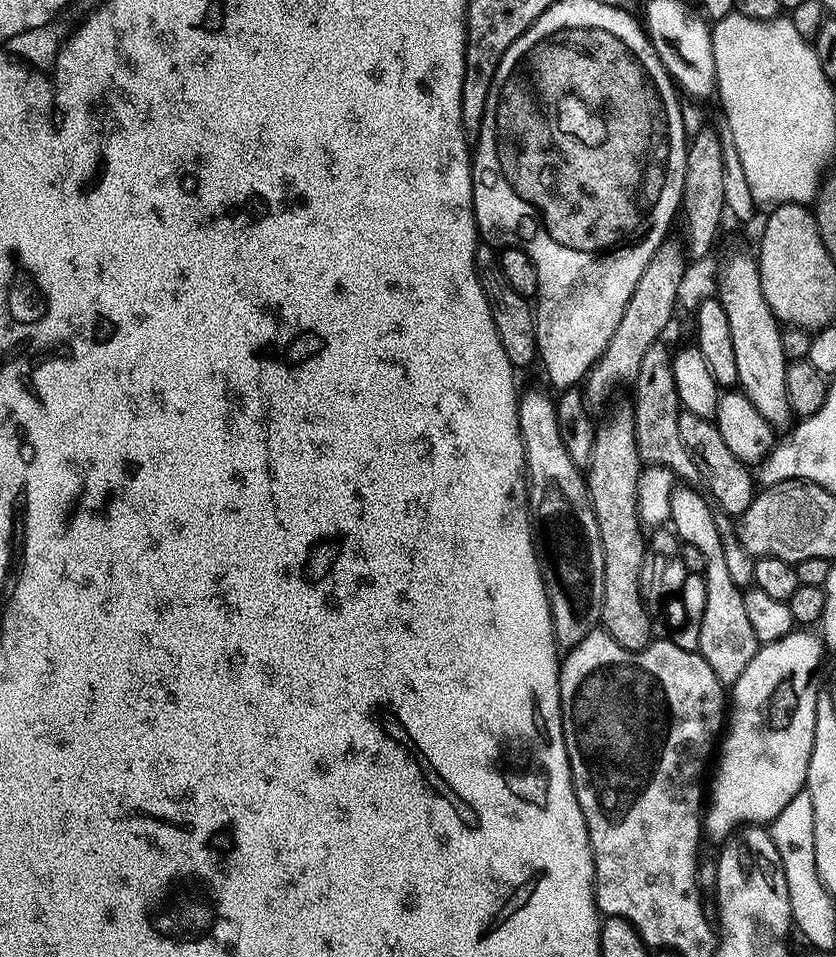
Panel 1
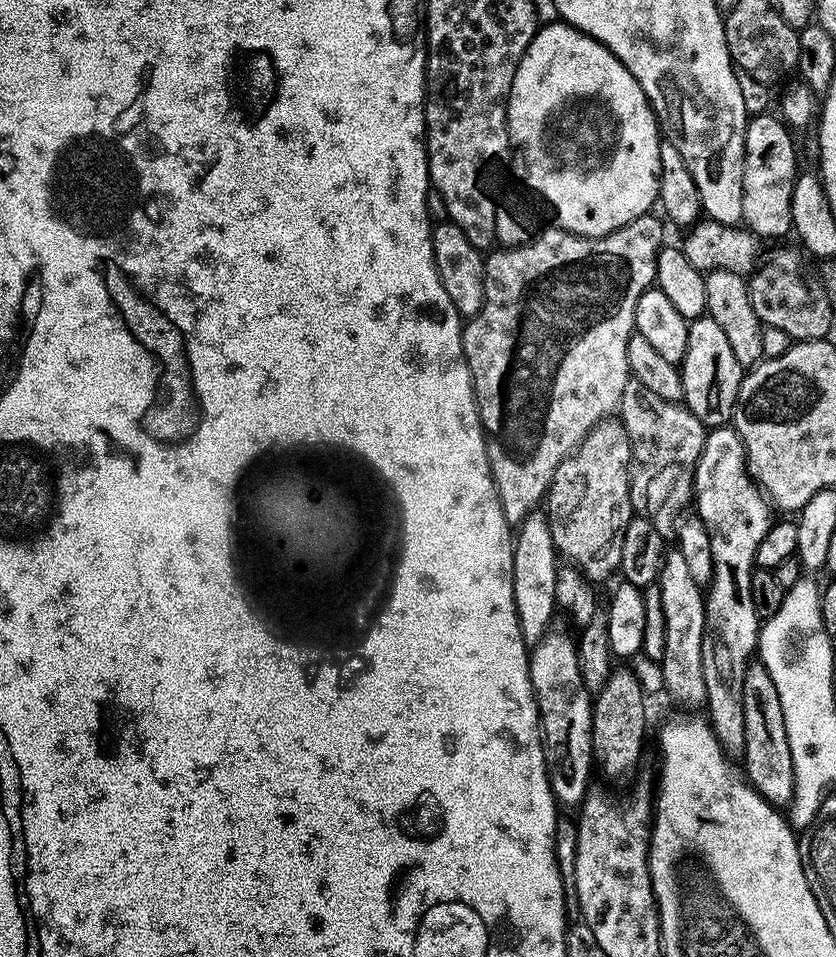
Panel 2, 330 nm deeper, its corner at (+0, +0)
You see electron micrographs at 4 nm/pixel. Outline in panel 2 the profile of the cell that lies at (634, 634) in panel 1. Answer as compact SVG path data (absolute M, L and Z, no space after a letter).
M628 666L617 667L608 673L608 681L602 686L602 690L595 693L592 706L592 751L594 764L608 776L624 776L636 768L636 762L640 758L640 751L644 748L644 731L648 728L648 716L644 713L644 701L646 695L644 688L639 684L638 678Z

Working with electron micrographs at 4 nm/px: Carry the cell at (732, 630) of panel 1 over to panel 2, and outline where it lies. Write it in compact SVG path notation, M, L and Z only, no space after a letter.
M759 662L749 663L746 670L744 713L746 714L746 726L744 727L744 746L742 749L742 757L744 756L743 775L748 783L752 785L752 789L769 804L787 806L791 804L794 794L794 762L790 758L790 738L786 738L786 718L782 714L782 702L778 698L778 690L774 686L770 674Z

